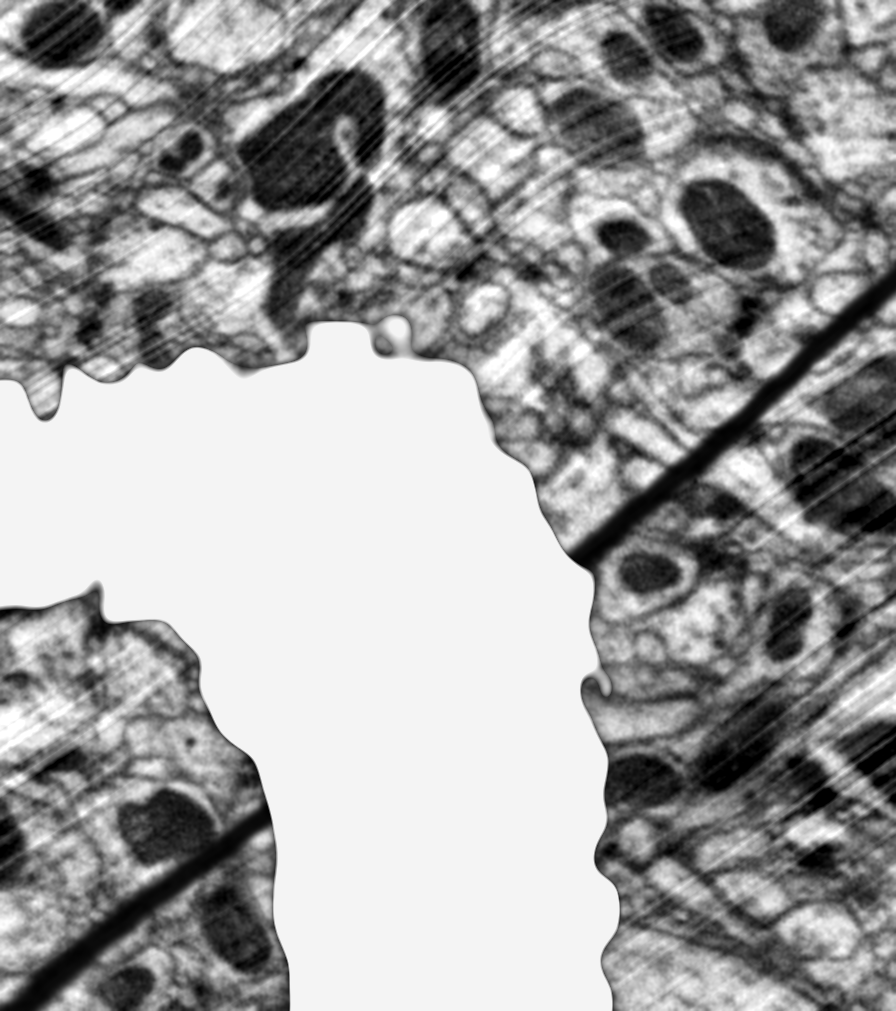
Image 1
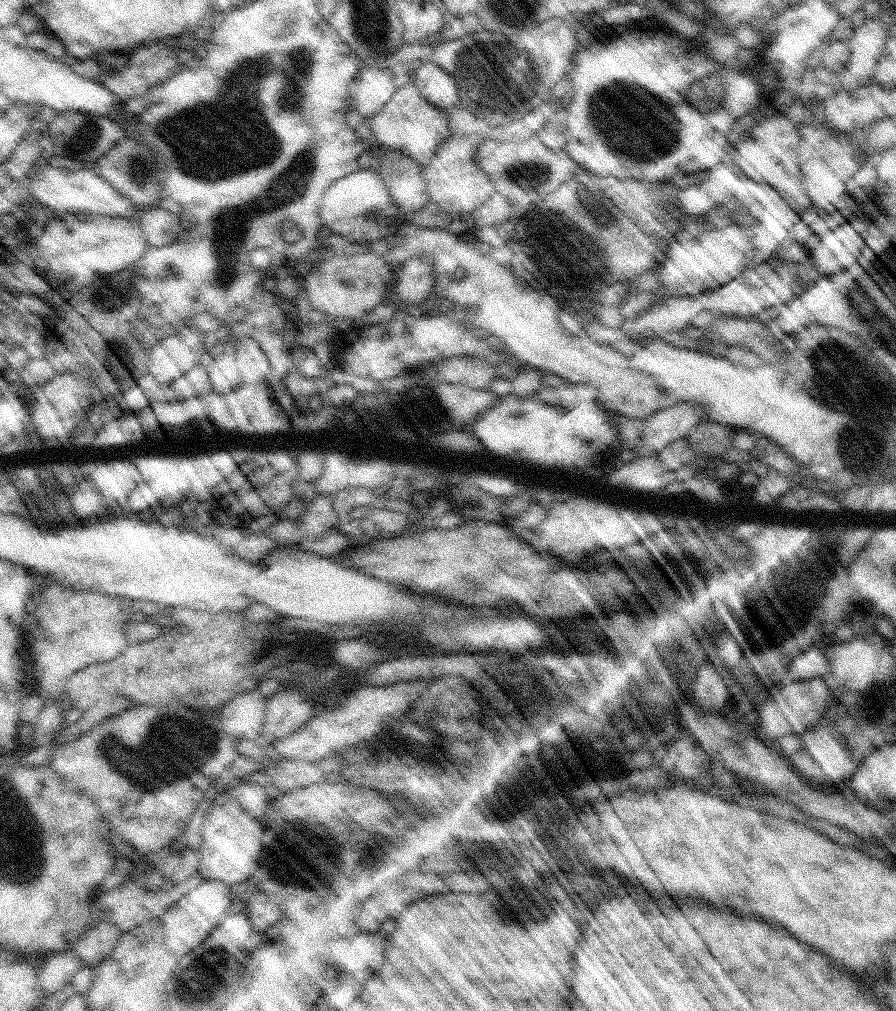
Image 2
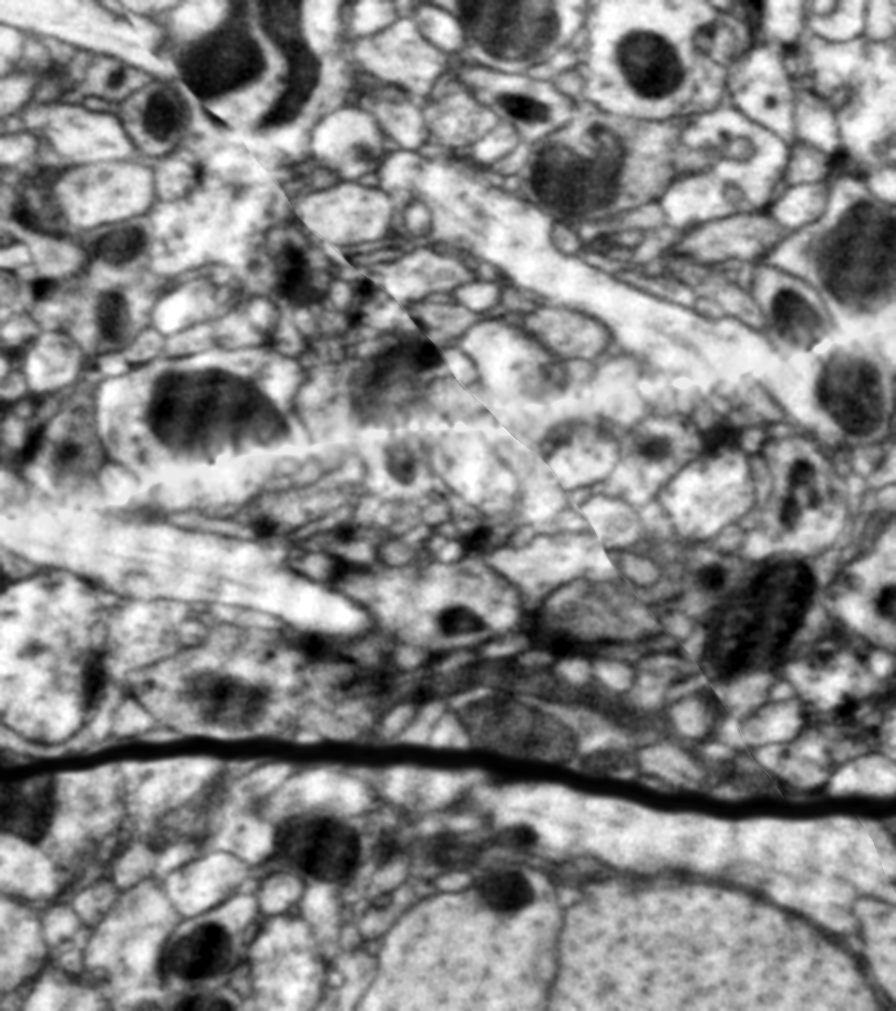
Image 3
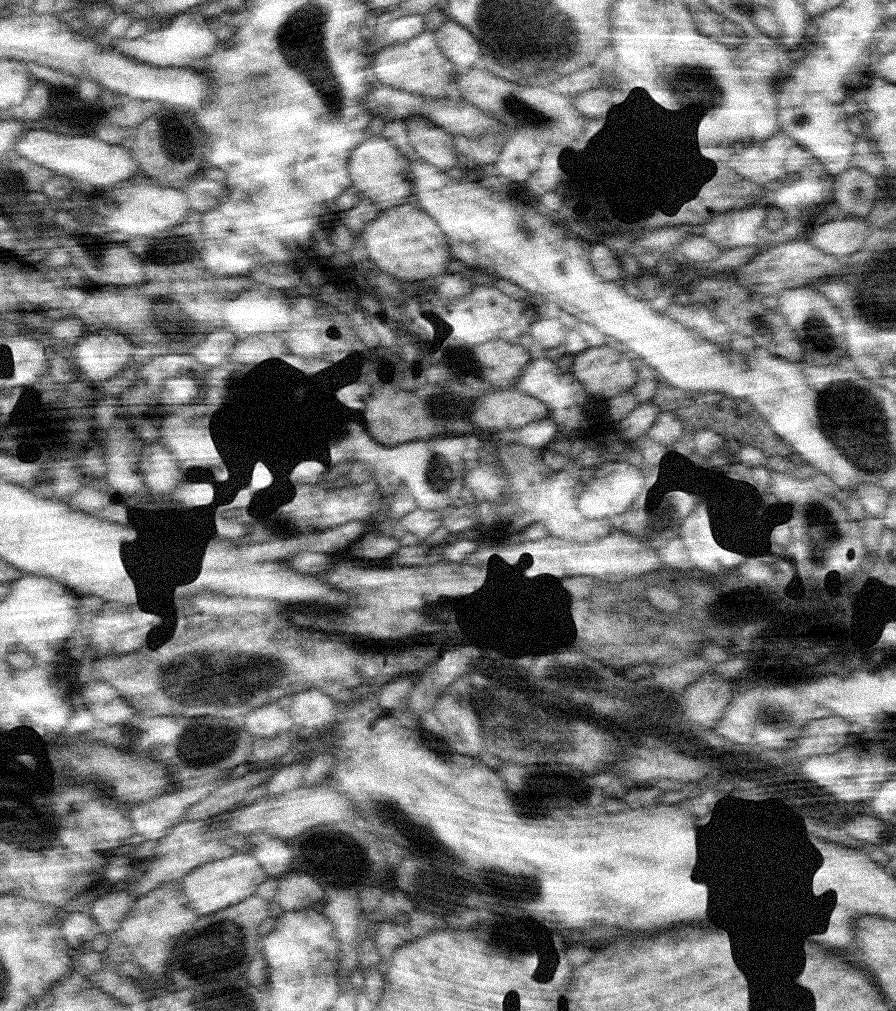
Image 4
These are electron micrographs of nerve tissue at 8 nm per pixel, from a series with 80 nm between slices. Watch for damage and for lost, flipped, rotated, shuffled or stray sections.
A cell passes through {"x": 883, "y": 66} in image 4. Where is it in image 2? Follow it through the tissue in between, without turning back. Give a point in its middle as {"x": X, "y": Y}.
{"x": 869, "y": 42}

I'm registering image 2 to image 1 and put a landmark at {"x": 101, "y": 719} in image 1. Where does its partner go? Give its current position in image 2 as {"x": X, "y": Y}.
{"x": 41, "y": 681}

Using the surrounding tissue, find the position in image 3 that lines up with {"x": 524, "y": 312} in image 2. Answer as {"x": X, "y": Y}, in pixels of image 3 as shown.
{"x": 525, "y": 237}

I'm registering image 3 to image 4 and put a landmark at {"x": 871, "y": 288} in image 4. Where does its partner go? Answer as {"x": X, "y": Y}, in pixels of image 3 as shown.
{"x": 842, "y": 260}

